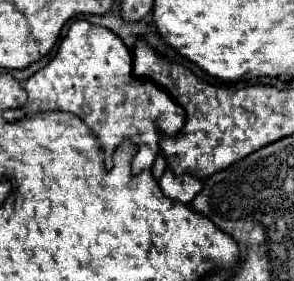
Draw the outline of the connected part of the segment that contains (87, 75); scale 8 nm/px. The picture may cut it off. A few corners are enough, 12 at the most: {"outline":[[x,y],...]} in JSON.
{"outline":[[70,26],[26,80],[22,112],[72,112],[150,170],[184,108],[134,78],[108,28]]}

